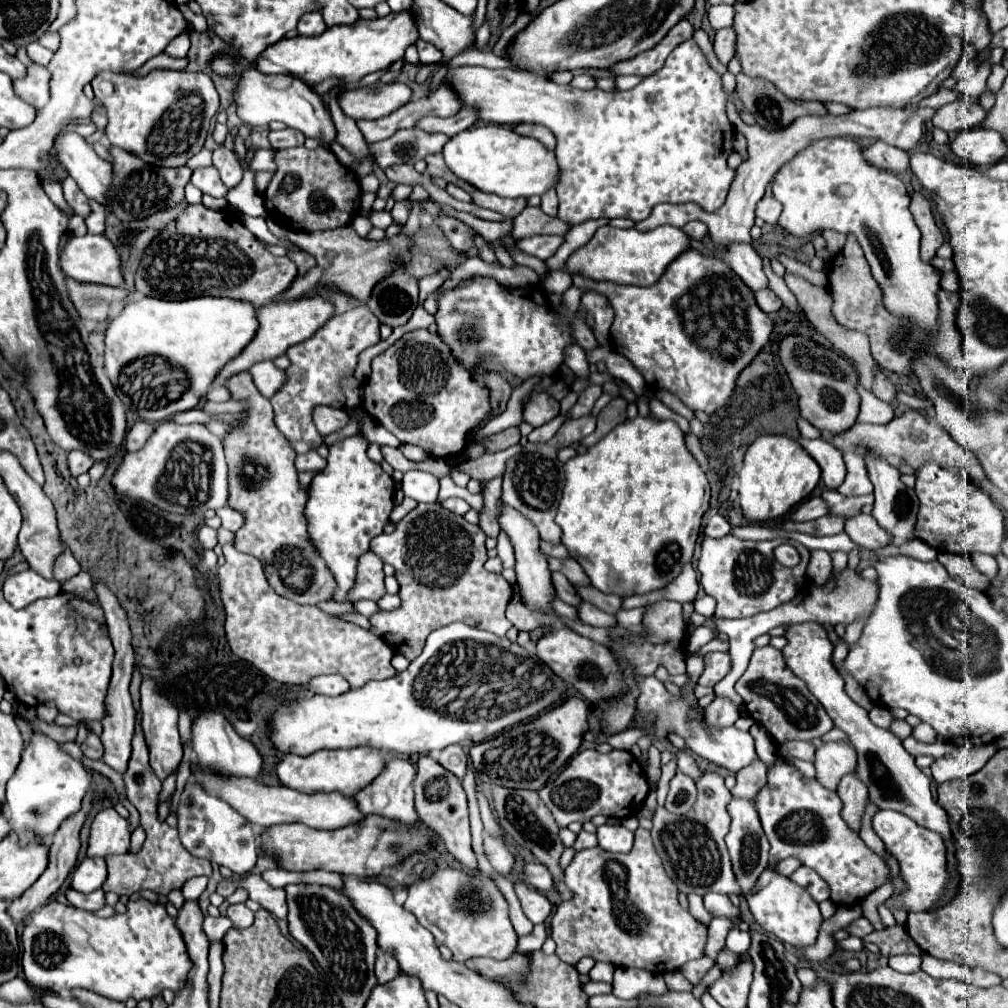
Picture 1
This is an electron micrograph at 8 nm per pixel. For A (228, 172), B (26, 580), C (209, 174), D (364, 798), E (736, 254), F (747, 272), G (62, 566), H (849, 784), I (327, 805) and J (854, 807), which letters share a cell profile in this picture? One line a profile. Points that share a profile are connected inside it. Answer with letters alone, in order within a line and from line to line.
A
B
C
D
E F
G
H J
I

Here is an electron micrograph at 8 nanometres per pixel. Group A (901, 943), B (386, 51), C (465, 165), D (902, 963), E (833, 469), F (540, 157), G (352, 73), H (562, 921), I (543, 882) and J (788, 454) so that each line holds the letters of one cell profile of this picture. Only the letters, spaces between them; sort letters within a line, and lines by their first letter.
A
B G
C F
D
E
H
I
J

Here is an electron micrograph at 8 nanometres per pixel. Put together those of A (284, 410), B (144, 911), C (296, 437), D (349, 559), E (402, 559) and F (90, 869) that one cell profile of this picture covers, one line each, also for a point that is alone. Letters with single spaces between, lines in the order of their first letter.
A C
B
D
E
F

